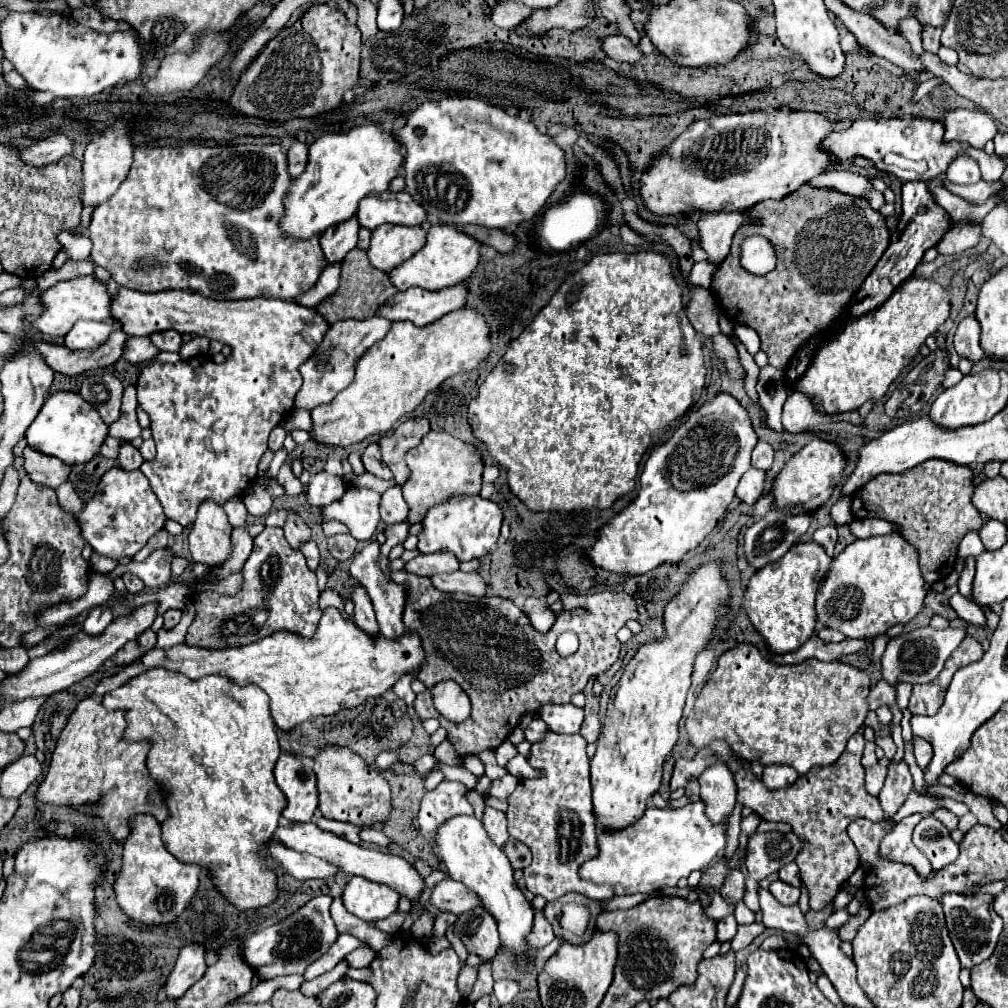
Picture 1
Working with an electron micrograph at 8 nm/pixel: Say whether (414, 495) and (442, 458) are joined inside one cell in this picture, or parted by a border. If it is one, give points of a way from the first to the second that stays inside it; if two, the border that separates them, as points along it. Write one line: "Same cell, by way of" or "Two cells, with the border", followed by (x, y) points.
Same cell, by way of (426, 476)

